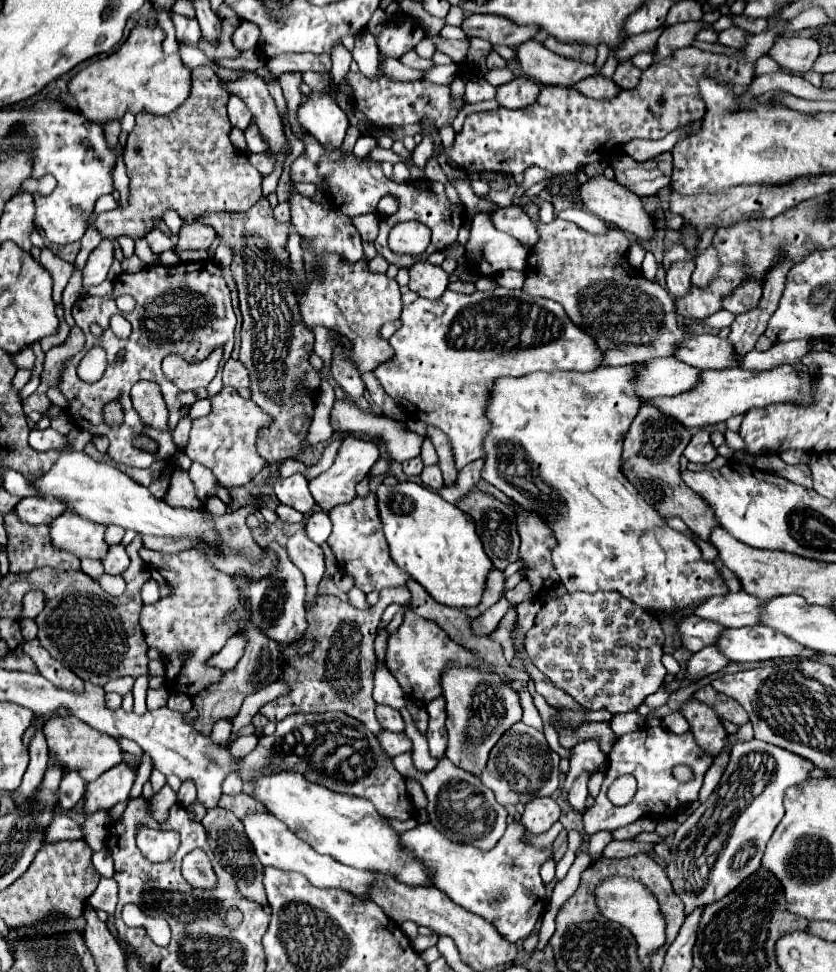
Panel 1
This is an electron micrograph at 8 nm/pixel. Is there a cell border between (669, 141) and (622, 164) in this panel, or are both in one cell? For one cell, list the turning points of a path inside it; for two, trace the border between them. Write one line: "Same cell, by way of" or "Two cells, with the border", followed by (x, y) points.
Two cells, with the border (619, 152), (628, 155), (634, 161), (644, 162), (645, 160), (654, 159), (654, 157), (664, 152), (671, 151)

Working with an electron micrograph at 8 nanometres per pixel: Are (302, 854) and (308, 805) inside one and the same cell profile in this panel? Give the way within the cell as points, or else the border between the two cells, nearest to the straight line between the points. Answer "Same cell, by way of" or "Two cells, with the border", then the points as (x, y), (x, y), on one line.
Two cells, with the border (279, 819), (302, 841), (308, 842), (309, 846), (314, 848), (314, 851), (322, 855), (329, 855), (330, 857)

